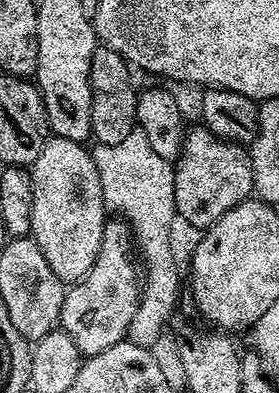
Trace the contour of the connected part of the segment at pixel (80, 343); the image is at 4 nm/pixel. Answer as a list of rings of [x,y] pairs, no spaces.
[[[121,218],[107,219],[104,226],[104,238],[100,242],[100,254],[96,258],[96,262],[92,262],[92,270],[88,270],[88,274],[84,274],[84,278],[80,278],[77,284],[71,284],[67,287],[58,323],[61,331],[69,336],[74,347],[83,357],[100,354],[102,350],[127,339],[130,323],[138,309],[138,301],[142,299],[140,268],[137,263],[134,265],[130,261],[130,251],[133,253],[135,248],[130,225]]]

